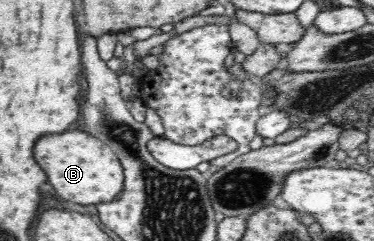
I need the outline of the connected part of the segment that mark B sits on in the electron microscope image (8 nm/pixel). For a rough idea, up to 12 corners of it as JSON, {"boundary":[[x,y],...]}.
{"boundary":[[82,130],[42,136],[34,156],[64,200],[116,200],[114,151]]}

